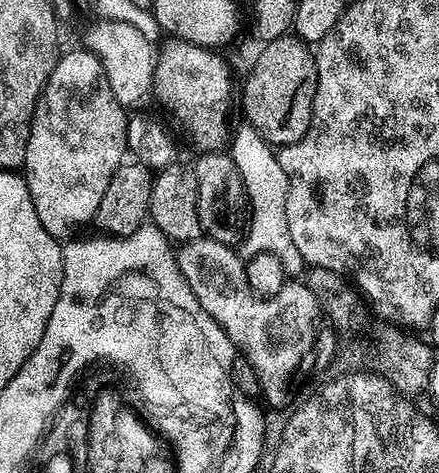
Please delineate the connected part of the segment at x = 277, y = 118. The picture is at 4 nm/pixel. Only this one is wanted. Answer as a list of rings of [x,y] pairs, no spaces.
[[[284,36],[266,43],[264,52],[257,57],[257,62],[246,73],[245,78],[247,78],[247,84],[243,90],[243,106],[247,112],[246,121],[272,147],[288,146],[301,140],[301,136],[305,136],[305,132],[311,127],[317,92],[317,64],[312,47],[298,36]]]

